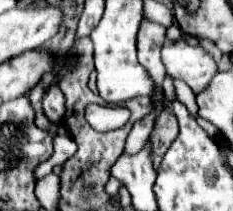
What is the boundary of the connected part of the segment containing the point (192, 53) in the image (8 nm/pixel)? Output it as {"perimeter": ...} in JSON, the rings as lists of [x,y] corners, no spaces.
{"perimeter":[[[183,40],[173,44],[165,42],[163,64],[167,68],[167,74],[171,78],[185,80],[193,94],[205,90],[205,86],[209,86],[213,80],[213,74],[217,74],[217,62],[213,56],[203,52],[199,46],[185,44]]]}

